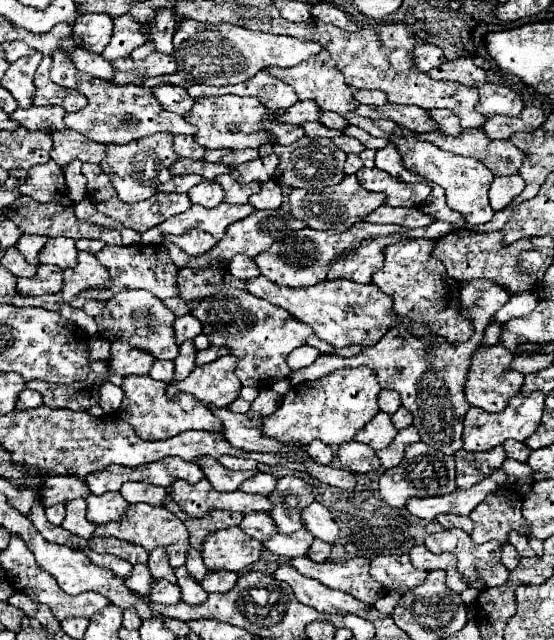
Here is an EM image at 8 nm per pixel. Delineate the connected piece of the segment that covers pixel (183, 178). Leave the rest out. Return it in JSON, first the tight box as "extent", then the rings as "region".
{"extent":[158,175,204,193],"region":[[[178,175],[178,177],[172,177],[170,181],[166,181],[166,183],[162,183],[160,187],[158,187],[158,191],[164,191],[164,193],[188,193],[194,185],[198,185],[198,183],[202,183],[204,181],[204,177],[200,177],[200,175]]]}

